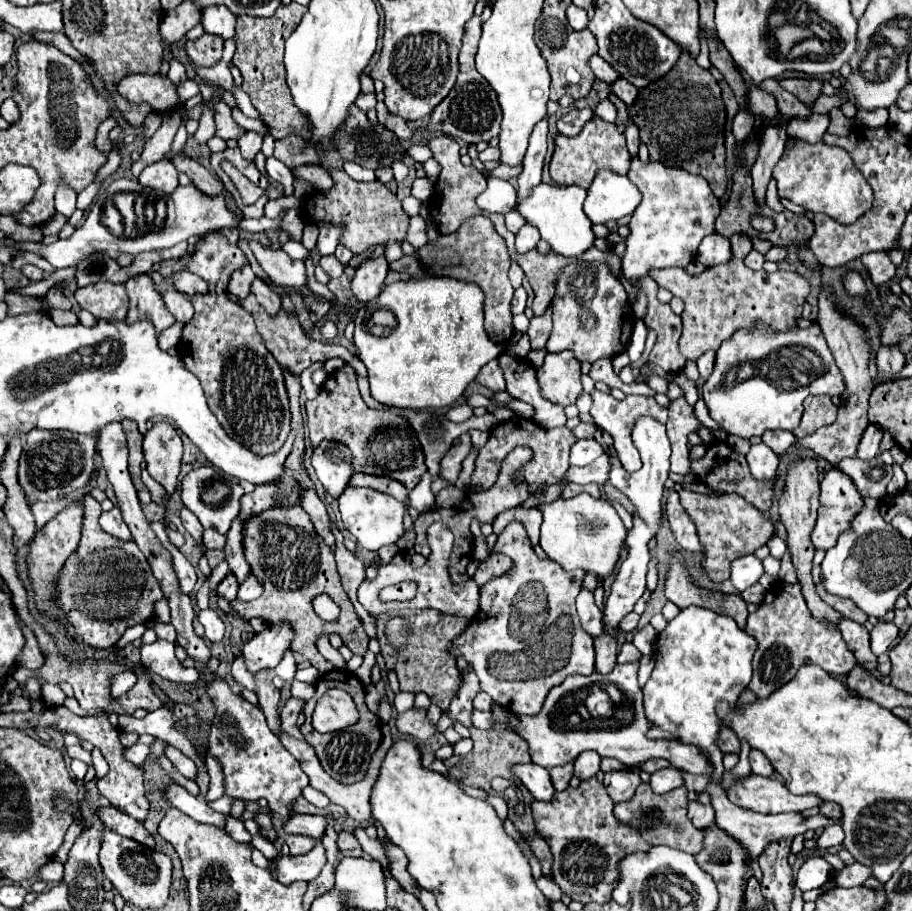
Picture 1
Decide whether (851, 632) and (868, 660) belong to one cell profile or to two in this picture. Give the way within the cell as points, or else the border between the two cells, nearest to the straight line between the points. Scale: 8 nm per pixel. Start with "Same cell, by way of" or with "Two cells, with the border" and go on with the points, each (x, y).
Same cell, by way of (863, 643)

